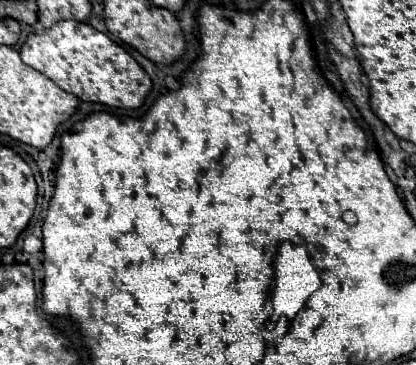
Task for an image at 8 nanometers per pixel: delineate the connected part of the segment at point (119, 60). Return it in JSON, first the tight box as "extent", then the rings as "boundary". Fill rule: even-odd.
{"extent":[19,20,153,110],"boundary":[[[77,20],[57,22],[45,34],[29,34],[19,54],[27,66],[45,74],[61,90],[75,94],[83,102],[101,102],[109,108],[137,110],[153,88],[151,78],[131,54],[107,34]]]}

